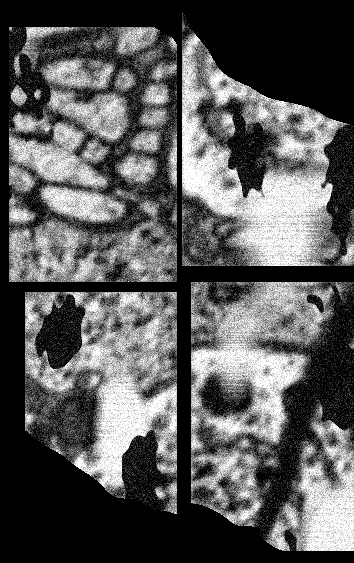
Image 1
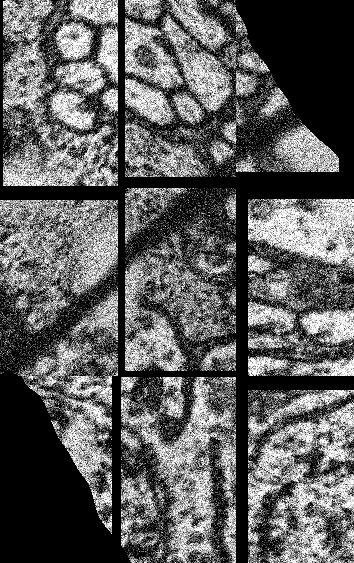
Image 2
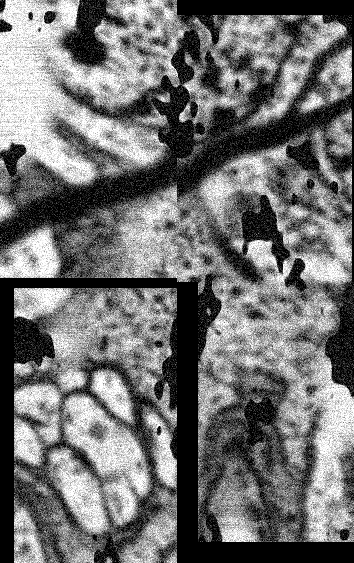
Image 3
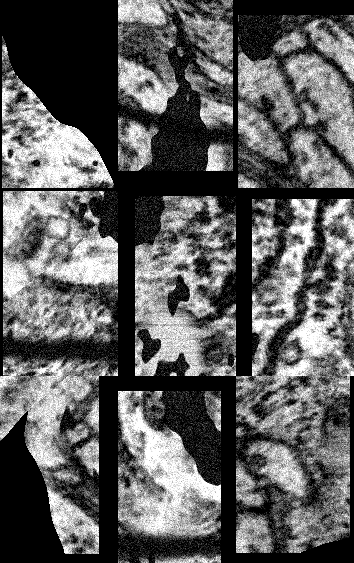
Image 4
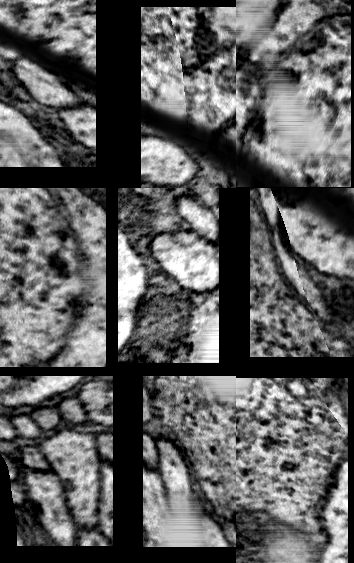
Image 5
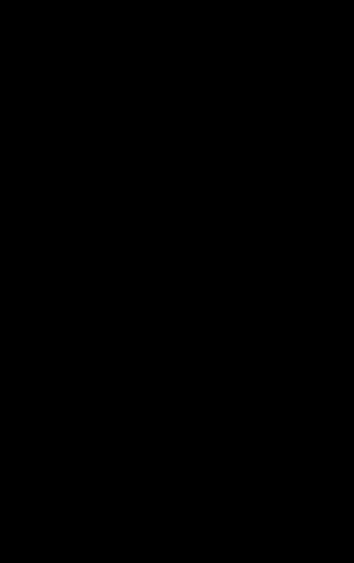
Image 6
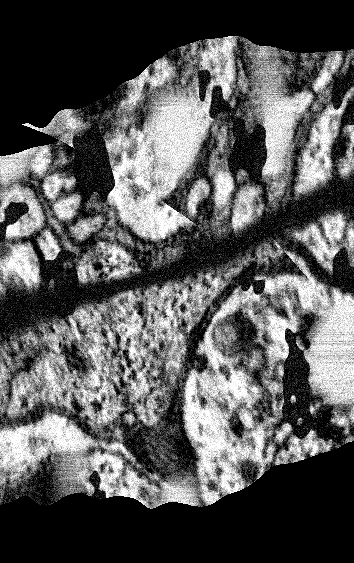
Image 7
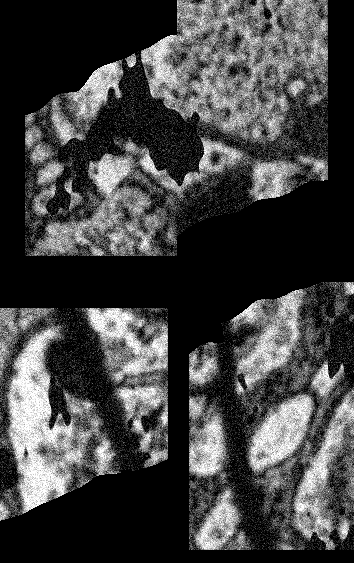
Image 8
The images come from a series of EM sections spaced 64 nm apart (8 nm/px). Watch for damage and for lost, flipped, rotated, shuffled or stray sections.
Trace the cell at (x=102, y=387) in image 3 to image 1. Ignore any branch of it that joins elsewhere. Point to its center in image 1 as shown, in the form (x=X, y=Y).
(x=86, y=207)

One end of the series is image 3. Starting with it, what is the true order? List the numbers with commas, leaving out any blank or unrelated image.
3, 7, 2, 1, 4, 8, 5

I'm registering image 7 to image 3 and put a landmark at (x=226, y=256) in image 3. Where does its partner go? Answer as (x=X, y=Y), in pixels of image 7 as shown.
(x=197, y=333)

